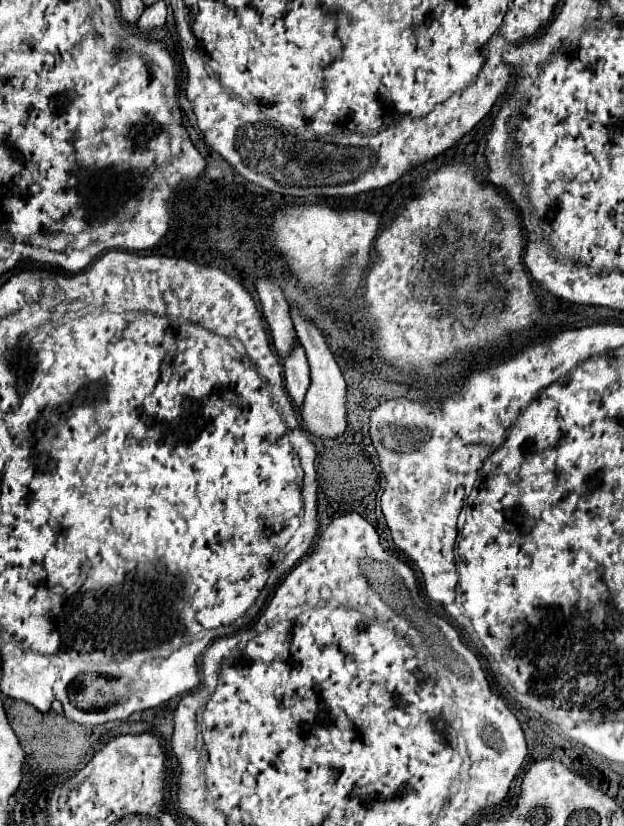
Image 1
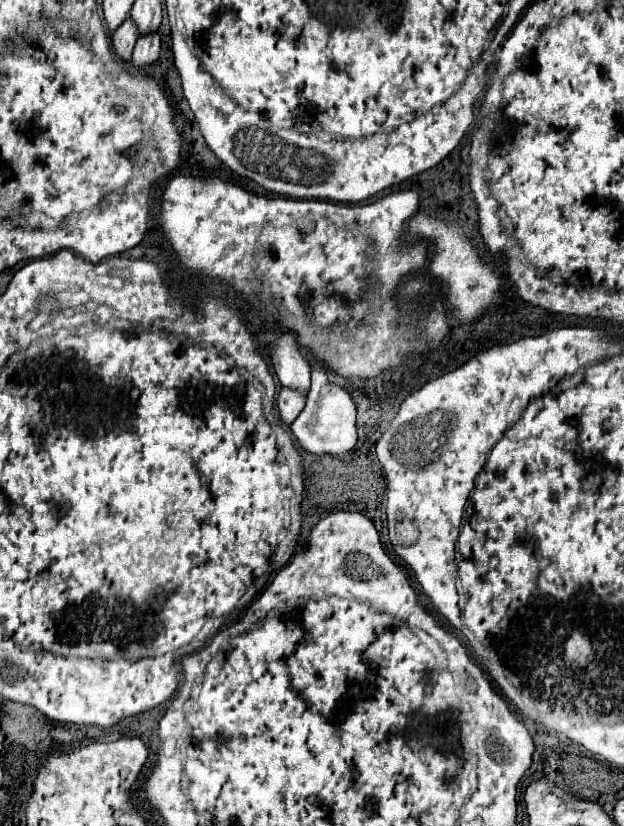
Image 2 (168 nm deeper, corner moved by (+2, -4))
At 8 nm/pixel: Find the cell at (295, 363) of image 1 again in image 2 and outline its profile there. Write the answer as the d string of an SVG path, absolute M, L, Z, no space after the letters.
M280 389L276 407L278 407L280 419L282 419L282 423L284 423L284 425L292 425L292 423L294 423L294 419L302 413L304 401L306 401L306 397L304 397L304 395L298 395L298 391Z

